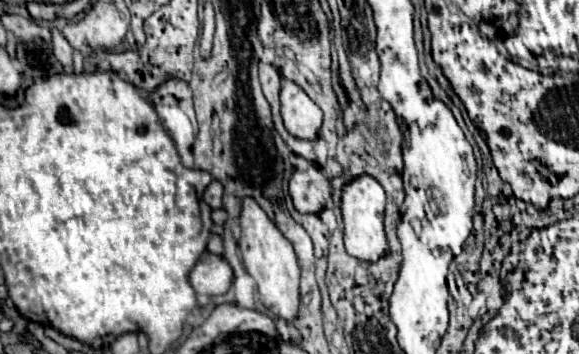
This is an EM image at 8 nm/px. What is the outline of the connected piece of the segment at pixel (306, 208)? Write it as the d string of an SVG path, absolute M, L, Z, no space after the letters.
M309 166L305 172L293 172L289 180L289 194L295 210L301 214L317 214L331 198L331 182L317 166Z

